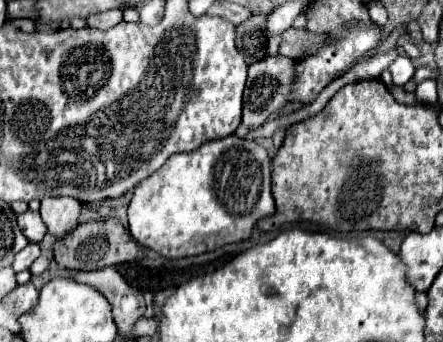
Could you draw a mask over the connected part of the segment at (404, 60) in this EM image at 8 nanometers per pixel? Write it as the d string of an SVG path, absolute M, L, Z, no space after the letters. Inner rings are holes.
M399 56L399 58L389 66L389 70L391 70L393 82L395 82L397 86L403 86L409 78L413 78L413 72L415 72L415 68L413 68L413 64L411 64L411 60L409 60L407 56Z

